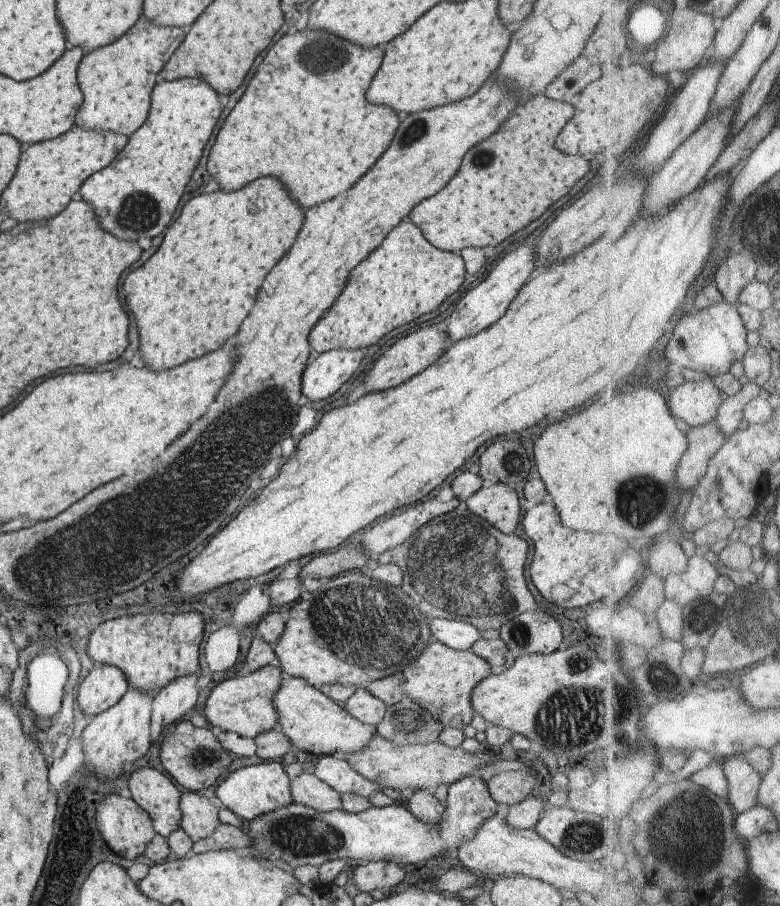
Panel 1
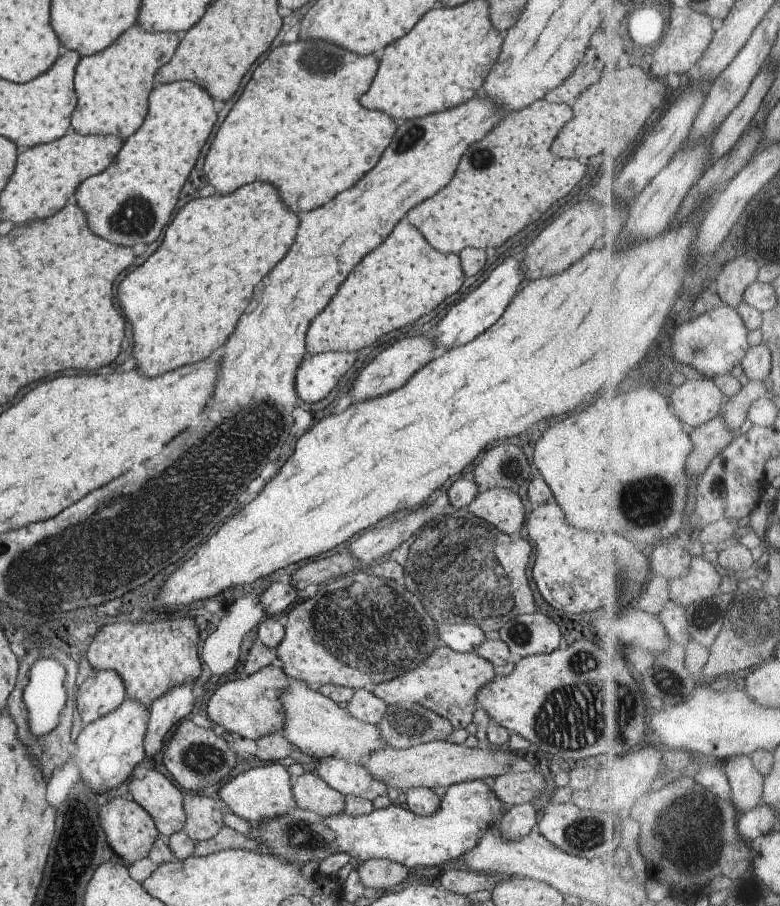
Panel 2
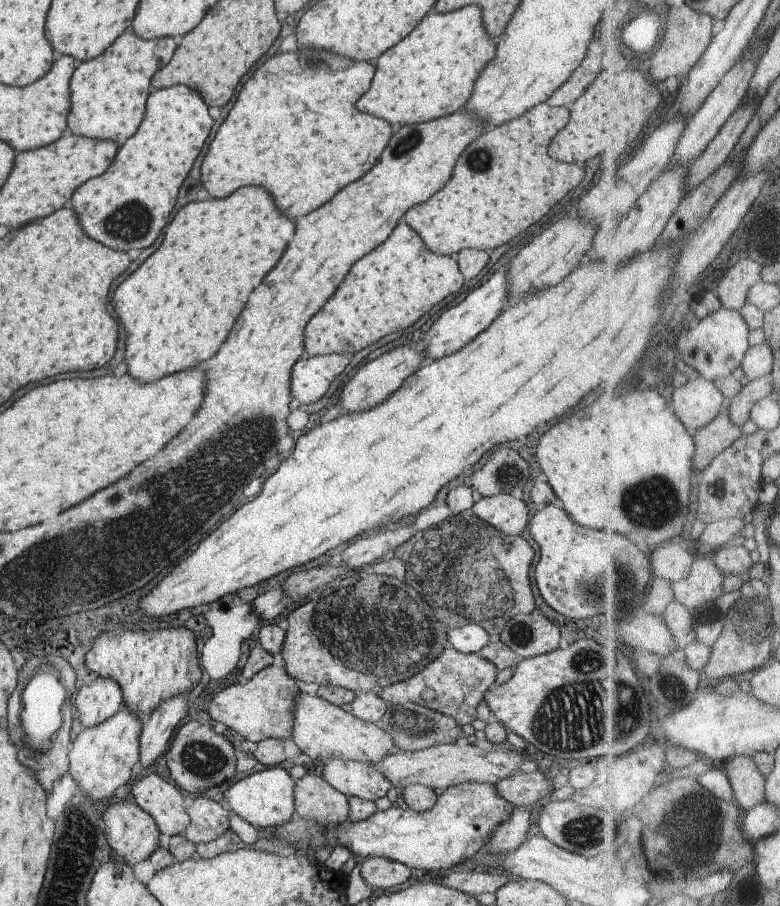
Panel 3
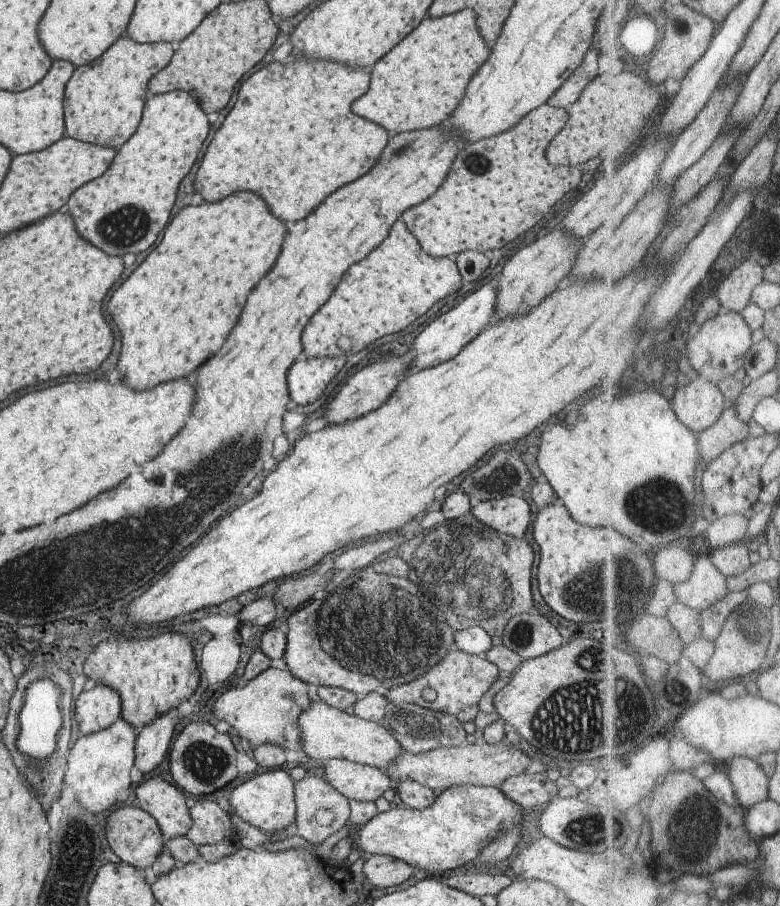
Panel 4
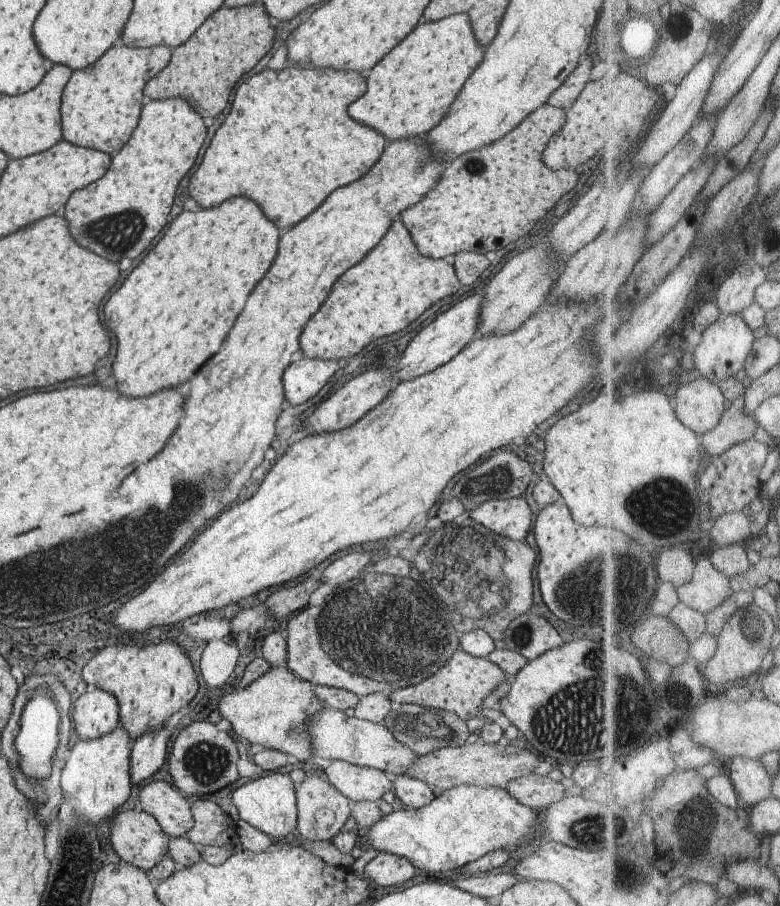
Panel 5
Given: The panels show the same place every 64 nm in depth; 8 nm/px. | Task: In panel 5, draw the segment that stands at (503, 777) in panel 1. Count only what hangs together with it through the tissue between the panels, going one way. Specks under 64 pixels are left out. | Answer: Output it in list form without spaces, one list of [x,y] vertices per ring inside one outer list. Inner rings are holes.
[[[534,773],[511,780],[506,789],[518,802],[537,812],[546,810],[564,798],[561,783]]]

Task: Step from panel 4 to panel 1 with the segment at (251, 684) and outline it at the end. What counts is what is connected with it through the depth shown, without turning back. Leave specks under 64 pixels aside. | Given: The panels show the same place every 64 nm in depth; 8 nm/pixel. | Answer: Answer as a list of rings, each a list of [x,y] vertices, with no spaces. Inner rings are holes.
[[[269,665],[255,672],[244,672],[240,676],[220,682],[206,700],[206,719],[226,733],[235,733],[252,739],[273,729],[279,722],[278,712],[272,700],[285,677],[281,668]]]

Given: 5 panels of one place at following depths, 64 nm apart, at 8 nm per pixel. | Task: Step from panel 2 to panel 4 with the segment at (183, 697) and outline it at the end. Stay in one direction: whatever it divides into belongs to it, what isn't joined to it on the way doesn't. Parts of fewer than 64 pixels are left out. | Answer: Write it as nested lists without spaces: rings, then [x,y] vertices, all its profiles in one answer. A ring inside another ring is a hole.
[[[177,708],[172,709],[137,732],[134,764],[143,775],[164,762],[172,742],[176,715]]]

